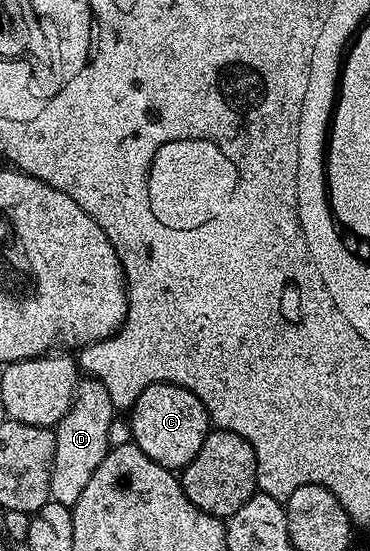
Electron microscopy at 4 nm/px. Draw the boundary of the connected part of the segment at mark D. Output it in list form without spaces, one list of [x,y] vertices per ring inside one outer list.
[[[85,379],[77,386],[73,402],[63,415],[63,419],[55,427],[55,459],[51,471],[51,481],[86,481],[89,482],[95,467],[103,463],[109,453],[109,428],[113,425],[115,410],[111,403],[111,395],[107,395],[107,387],[101,381]]]

